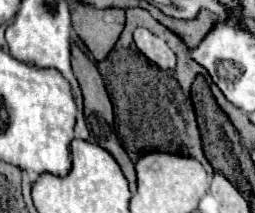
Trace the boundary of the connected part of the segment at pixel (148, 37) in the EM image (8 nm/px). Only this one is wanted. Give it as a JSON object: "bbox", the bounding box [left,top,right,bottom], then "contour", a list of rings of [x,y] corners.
{"bbox":[134,28,176,68],"contour":[[[136,28],[134,42],[136,42],[138,50],[148,60],[152,60],[154,64],[158,64],[160,68],[174,68],[176,66],[176,56],[168,48],[168,44],[162,38],[158,38],[152,32],[148,32],[146,28]]]}

